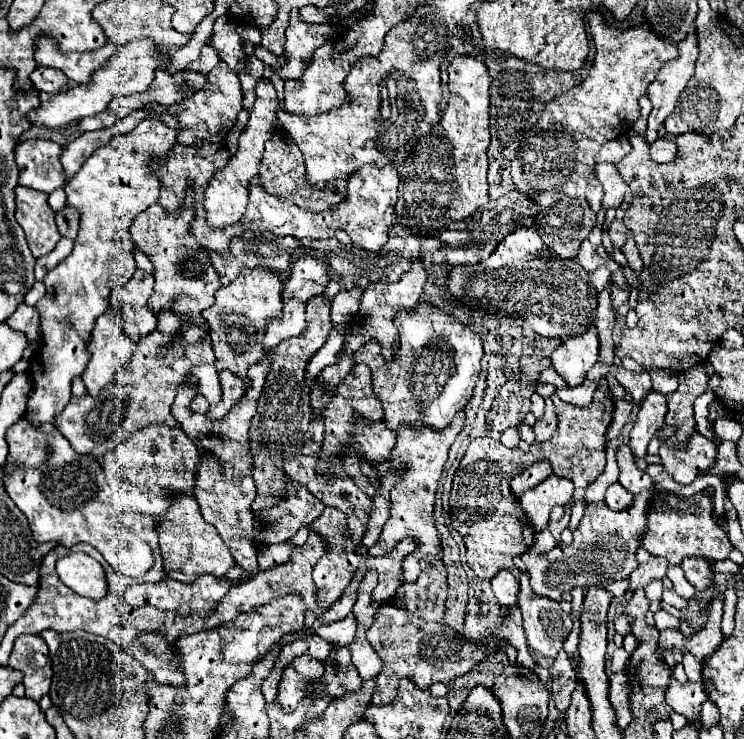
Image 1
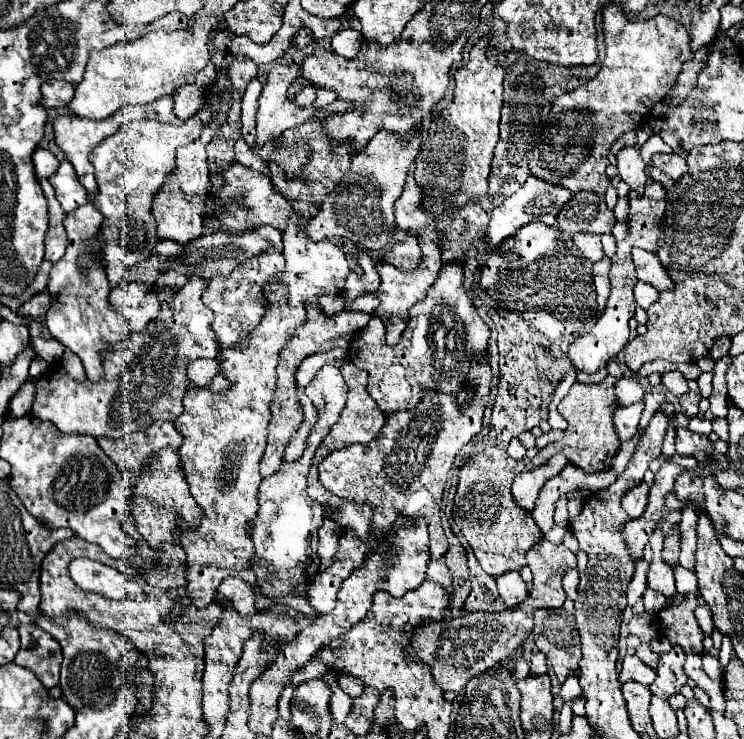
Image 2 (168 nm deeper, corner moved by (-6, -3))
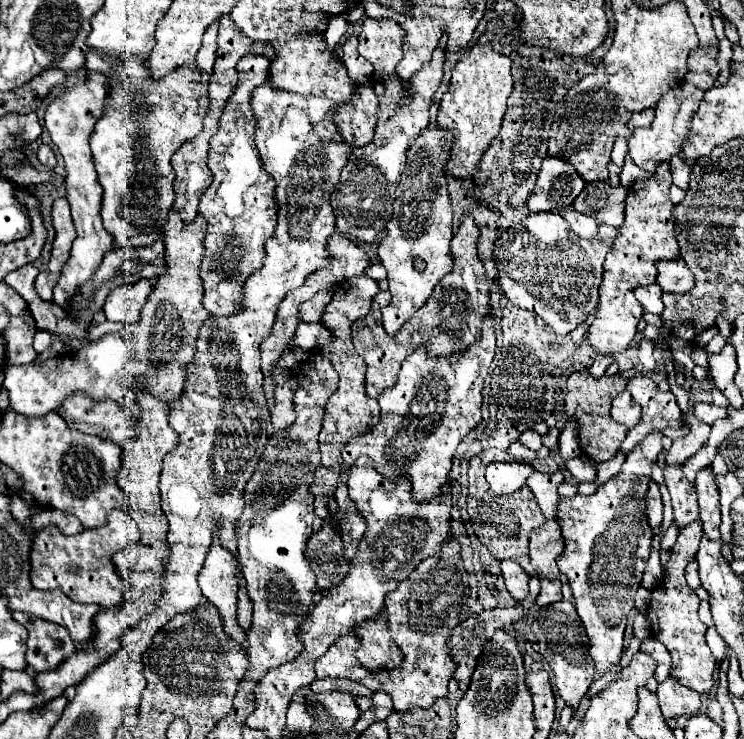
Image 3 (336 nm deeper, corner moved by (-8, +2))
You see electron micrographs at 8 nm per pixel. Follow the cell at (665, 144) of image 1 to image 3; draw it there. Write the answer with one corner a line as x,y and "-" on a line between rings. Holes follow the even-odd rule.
672,156
670,172
672,172
672,182
676,186
680,186
682,190
686,190
688,182
690,182
690,164
686,160
682,160
680,156

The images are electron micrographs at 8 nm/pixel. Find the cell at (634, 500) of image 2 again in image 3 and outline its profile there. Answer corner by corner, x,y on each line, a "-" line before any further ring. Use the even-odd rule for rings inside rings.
650,482
650,486
648,486
646,512
648,512
648,524
652,524
652,528
660,528
660,522
662,522
662,498
660,498
660,488
658,488
656,482

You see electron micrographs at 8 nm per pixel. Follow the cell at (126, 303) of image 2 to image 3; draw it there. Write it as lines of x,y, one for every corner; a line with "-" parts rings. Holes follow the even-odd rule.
140,280
112,290
104,302
106,318
124,324
140,322
140,312
148,302
150,292
152,292
152,284
148,280

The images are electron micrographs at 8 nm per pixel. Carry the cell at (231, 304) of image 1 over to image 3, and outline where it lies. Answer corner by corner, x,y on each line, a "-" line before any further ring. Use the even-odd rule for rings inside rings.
246,54
236,68
239,74
236,90
228,99
208,152
212,184
204,190
198,206
198,214
208,220
200,272
206,290
202,304
214,316
234,316
242,312
244,282
264,262
264,242
272,238
276,230
274,180
264,170
256,152
256,121
250,106
254,86
264,84
268,78
270,60
260,54

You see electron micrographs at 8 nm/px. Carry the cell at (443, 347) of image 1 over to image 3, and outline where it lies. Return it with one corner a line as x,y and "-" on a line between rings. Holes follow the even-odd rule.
462,216
460,226
452,238
452,260
454,260
452,272
448,272
438,282
434,294
426,300
426,304
416,314
412,314
412,318
406,320
404,326
394,336
386,334
380,310
372,310
368,312
368,316
352,324
354,348
368,366
366,394
370,398
378,398
386,388
392,388
396,384
402,362
420,346
426,348
430,358
440,358
440,356
460,354
466,350
466,346
474,344
480,338
482,322
490,312
490,306
488,306
488,282
484,278
484,266
476,250
478,236
480,234
474,220

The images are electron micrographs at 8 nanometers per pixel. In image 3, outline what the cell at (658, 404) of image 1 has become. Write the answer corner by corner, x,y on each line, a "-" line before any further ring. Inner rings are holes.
654,430
626,456
622,470
596,488
590,496
576,494
558,504
558,524
566,550
558,558
558,568
568,576
574,594
574,606
590,638
588,654
598,674
616,670
620,680
620,658
624,648
624,628
628,612
634,606
634,594
642,582
642,572
652,548
650,524
644,512
644,490
652,478
652,464
662,450
664,434

